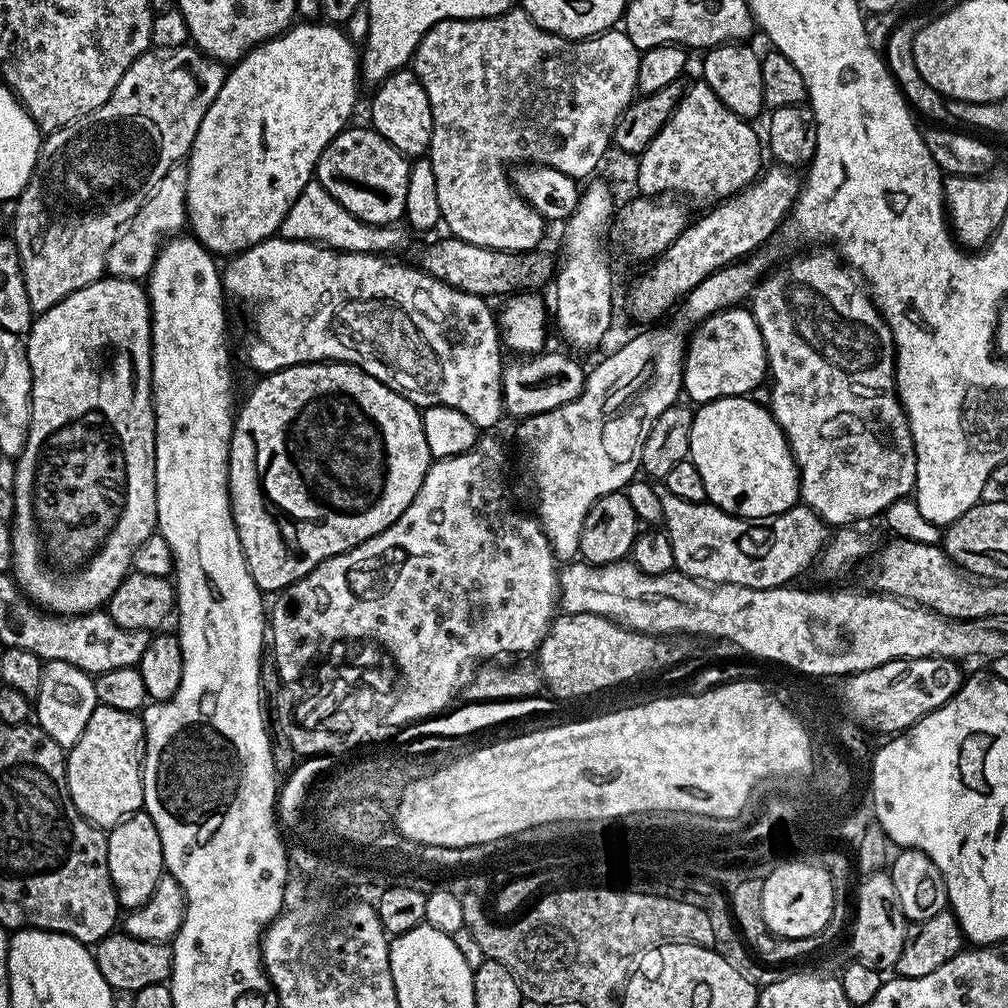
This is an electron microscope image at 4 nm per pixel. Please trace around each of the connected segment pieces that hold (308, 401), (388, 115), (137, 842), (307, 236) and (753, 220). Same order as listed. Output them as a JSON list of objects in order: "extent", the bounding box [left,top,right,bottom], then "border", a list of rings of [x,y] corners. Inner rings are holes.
[{"extent":[228,362,434,594],"border":[[[343,362],[296,364],[292,368],[267,373],[257,380],[260,381],[253,386],[252,393],[244,400],[244,405],[241,408],[239,405],[238,415],[232,426],[232,439],[228,441],[228,497],[232,499],[232,517],[236,523],[234,531],[240,539],[250,574],[260,587],[261,593],[276,594],[310,574],[323,560],[334,555],[342,555],[354,546],[374,538],[378,533],[385,532],[406,510],[406,506],[414,502],[434,457],[426,446],[421,409],[354,364]]]},{"extent":[371,70,432,158],"border":[[[397,70],[379,81],[376,97],[372,100],[371,127],[382,134],[409,158],[420,158],[432,143],[432,111],[426,90],[412,70]]]},{"extent":[107,810,166,910],"border":[[[143,810],[132,813],[127,820],[121,820],[107,833],[107,837],[108,865],[112,885],[116,891],[116,900],[124,910],[141,908],[150,898],[150,894],[154,894],[154,886],[158,886],[158,878],[166,872],[162,838],[158,838],[158,830],[154,822]]]},{"extent":[279,182,404,254],"border":[[[315,182],[306,185],[302,194],[298,194],[294,206],[290,206],[286,218],[280,223],[279,235],[288,240],[311,240],[317,244],[336,248],[339,252],[374,252],[377,254],[391,253],[391,248],[398,247],[404,240],[404,232],[400,226],[367,224],[366,221],[359,220],[354,214],[350,214],[350,210],[342,207],[321,184]]]},{"extent":[628,166,802,320],"border":[[[771,166],[765,167],[760,175],[748,184],[741,192],[736,192],[727,200],[721,200],[712,208],[700,221],[689,223],[678,238],[655,260],[651,261],[648,273],[641,280],[636,280],[632,284],[632,289],[628,292],[628,300],[632,303],[632,316],[636,320],[656,320],[659,316],[664,316],[672,307],[677,307],[678,302],[692,291],[694,286],[698,286],[710,274],[714,274],[720,268],[728,264],[737,263],[745,258],[751,257],[755,248],[760,248],[775,232],[781,231],[782,225],[787,221],[792,208],[796,205],[796,200],[800,196],[802,187],[801,177],[796,177],[791,167]]]}]

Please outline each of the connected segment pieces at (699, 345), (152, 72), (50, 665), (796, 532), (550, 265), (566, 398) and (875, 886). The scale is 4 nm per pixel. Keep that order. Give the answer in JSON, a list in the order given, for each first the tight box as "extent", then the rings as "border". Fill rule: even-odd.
[{"extent":[682,307,769,405],"border":[[[747,307],[726,308],[723,312],[715,312],[699,321],[691,329],[690,339],[686,344],[684,357],[684,382],[682,385],[686,396],[693,400],[693,405],[708,404],[711,400],[721,400],[723,396],[748,396],[760,383],[765,383],[769,375],[768,355],[762,342],[762,334],[758,330],[758,322]]]},{"extent":[10,46,226,314],"border":[[[192,46],[185,47],[182,52],[182,55],[188,60],[180,60],[180,55],[179,51],[172,50],[161,55],[164,56],[161,60],[148,54],[138,57],[126,70],[126,74],[122,74],[114,94],[110,94],[110,98],[102,106],[98,106],[98,110],[85,116],[79,116],[64,128],[57,128],[55,132],[49,132],[43,137],[30,182],[26,182],[22,194],[15,201],[16,217],[12,220],[13,228],[10,233],[11,239],[20,252],[20,265],[24,270],[24,285],[33,313],[39,314],[50,310],[50,306],[54,306],[62,298],[90,286],[105,275],[108,251],[110,246],[114,246],[118,234],[124,229],[125,224],[134,218],[134,214],[138,214],[140,207],[148,201],[149,194],[155,190],[158,182],[162,182],[162,178],[168,173],[170,166],[181,163],[192,149],[192,143],[198,134],[198,126],[202,126],[202,118],[206,118],[206,110],[210,110],[210,102],[214,102],[218,90],[224,84],[226,68],[223,63],[213,60],[211,56],[198,54],[197,49]]]},{"extent":[34,661,98,748],"border":[[[47,661],[42,674],[42,686],[34,701],[34,720],[47,736],[54,738],[61,748],[73,748],[82,738],[82,730],[86,730],[86,722],[90,722],[90,714],[94,714],[98,703],[96,697],[97,682],[87,672],[64,661]]]},{"extent":[655,482,830,588],"border":[[[663,482],[657,483],[655,489],[662,504],[662,524],[670,538],[670,546],[674,546],[676,568],[709,585],[737,584],[747,588],[782,588],[791,585],[795,581],[792,579],[799,572],[804,572],[807,568],[809,571],[813,567],[830,535],[823,518],[807,506],[791,508],[771,520],[743,520],[741,516],[732,516],[714,504],[686,502],[686,498],[670,494]]]},{"extent":[419,238,558,298],"border":[[[447,238],[436,240],[428,244],[420,252],[419,267],[425,272],[475,296],[493,298],[499,292],[515,294],[521,290],[539,289],[539,284],[544,284],[553,279],[558,267],[557,261],[551,260],[541,250],[527,252],[499,252],[493,248],[474,246],[465,240]]]},{"extent":[500,350,586,418],"border":[[[545,350],[535,356],[520,356],[512,358],[512,361],[509,359],[504,365],[504,373],[500,375],[504,411],[509,417],[523,418],[566,406],[566,402],[574,402],[574,398],[582,394],[585,379],[586,368],[564,352]]]},{"extent":[852,870,909,969],"border":[[[881,870],[865,875],[856,896],[856,929],[852,932],[853,957],[864,962],[878,962],[881,969],[895,969],[909,934],[909,921],[904,919],[894,882],[887,871]]]}]

